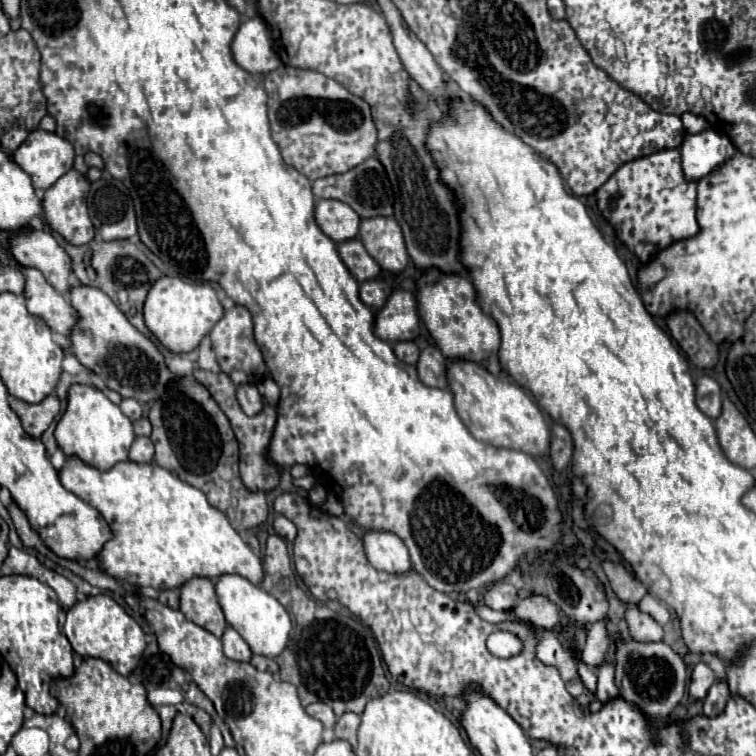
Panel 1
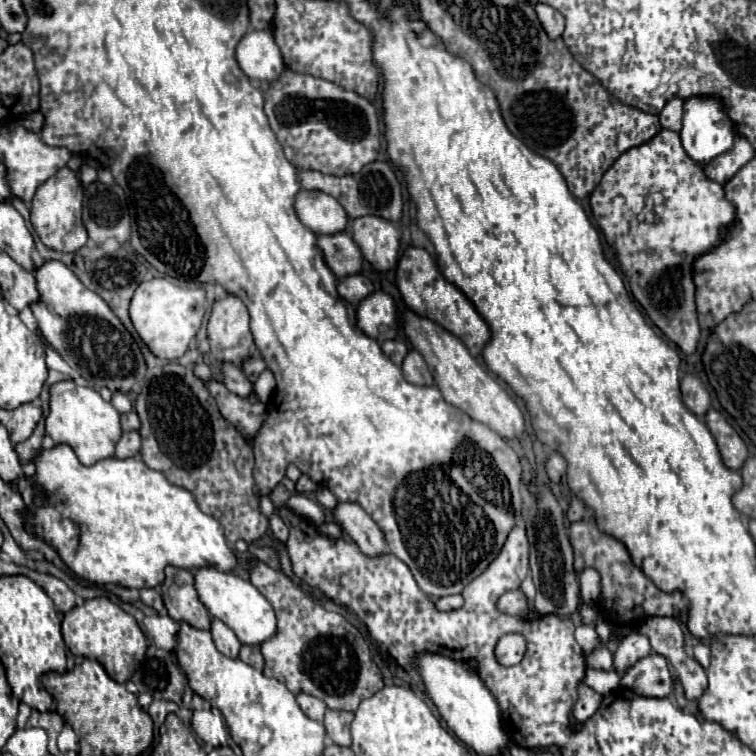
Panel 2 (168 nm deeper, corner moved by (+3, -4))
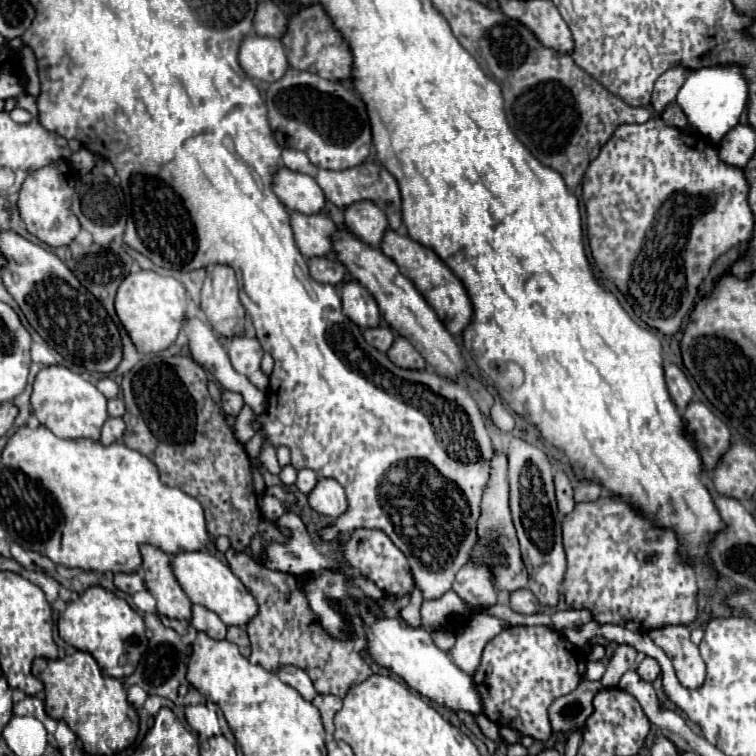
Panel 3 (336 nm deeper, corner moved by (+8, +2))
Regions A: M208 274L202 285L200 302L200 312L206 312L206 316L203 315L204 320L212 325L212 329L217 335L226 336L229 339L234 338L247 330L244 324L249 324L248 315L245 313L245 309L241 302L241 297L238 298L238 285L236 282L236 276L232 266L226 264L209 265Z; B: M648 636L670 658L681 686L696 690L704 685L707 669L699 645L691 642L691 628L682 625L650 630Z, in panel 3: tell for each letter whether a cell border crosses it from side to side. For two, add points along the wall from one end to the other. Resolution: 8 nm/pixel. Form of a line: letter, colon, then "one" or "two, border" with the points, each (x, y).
A: one
B: one

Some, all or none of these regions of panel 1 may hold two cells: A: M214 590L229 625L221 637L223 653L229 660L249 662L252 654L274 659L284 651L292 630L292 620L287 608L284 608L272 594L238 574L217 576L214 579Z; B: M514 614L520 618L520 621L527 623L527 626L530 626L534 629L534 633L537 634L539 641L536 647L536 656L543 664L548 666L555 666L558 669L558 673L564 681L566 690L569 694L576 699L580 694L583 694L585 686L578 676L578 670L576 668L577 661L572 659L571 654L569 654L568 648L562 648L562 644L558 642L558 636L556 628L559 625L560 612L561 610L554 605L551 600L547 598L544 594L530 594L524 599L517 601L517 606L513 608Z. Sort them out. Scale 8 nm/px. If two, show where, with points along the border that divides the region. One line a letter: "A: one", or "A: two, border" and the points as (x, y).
A: two, border (229, 624), (243, 639), (253, 653)
B: two, border (527, 623), (541, 627), (555, 630)

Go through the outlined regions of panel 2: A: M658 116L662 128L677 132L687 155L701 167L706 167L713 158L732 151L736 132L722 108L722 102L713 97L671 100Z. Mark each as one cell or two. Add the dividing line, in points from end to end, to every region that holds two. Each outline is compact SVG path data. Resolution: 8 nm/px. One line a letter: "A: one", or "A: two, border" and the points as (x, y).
A: two, border (684, 101), (682, 117), (679, 133)

